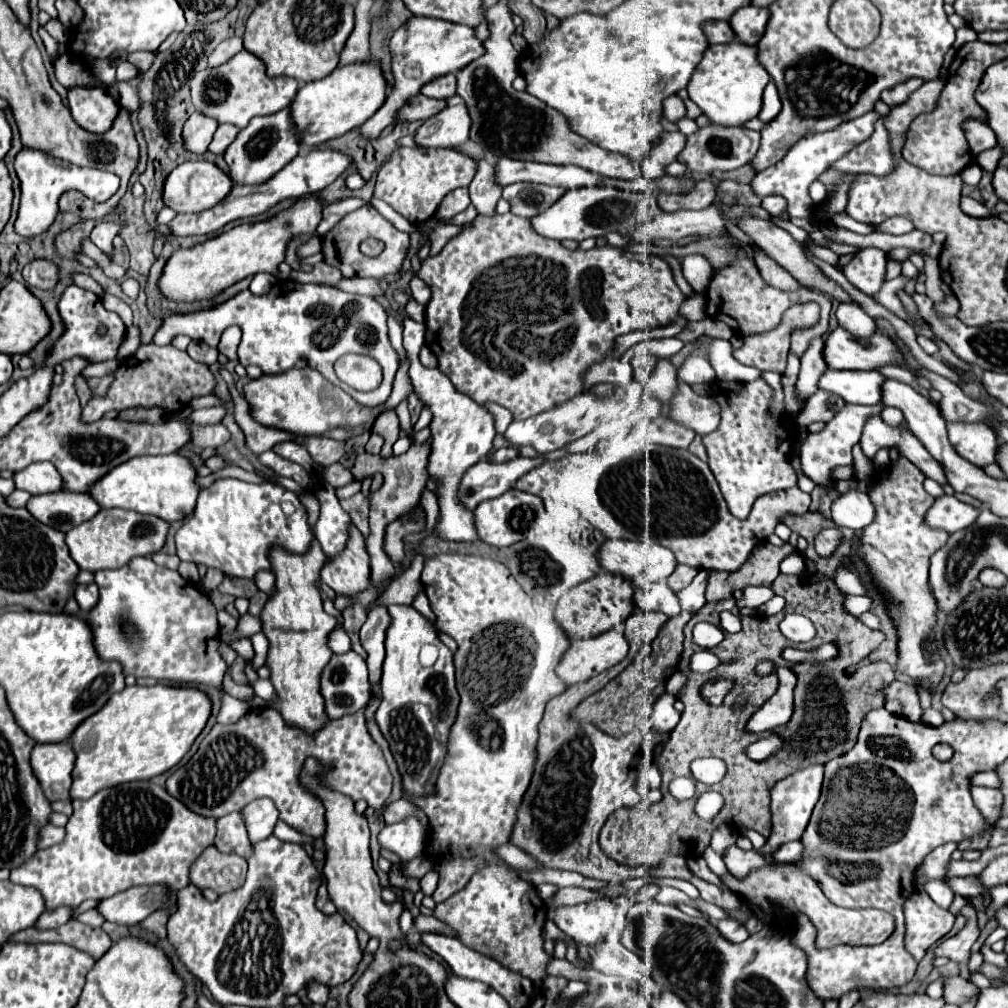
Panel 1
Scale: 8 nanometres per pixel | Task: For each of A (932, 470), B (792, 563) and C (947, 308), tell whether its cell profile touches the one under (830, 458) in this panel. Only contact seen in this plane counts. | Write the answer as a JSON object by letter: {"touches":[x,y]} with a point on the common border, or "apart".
{"A":{"touches":[864,423]},"B":"apart","C":"apart"}

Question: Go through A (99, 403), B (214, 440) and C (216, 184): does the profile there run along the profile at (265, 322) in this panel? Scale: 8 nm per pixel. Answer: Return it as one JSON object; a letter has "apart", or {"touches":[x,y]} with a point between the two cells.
{"A":{"touches":[161,345]},"B":"apart","C":"apart"}

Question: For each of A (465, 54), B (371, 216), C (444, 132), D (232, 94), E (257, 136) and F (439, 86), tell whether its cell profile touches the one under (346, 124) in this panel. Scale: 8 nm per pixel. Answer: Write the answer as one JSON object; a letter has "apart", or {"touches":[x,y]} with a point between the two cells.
{"A":{"touches":[375,112]},"B":"apart","C":"apart","D":{"touches":[295,96]},"E":{"touches":[295,126]},"F":"apart"}

